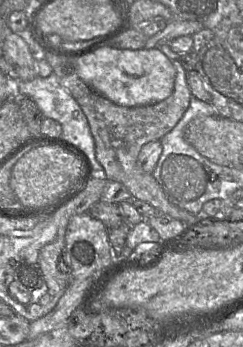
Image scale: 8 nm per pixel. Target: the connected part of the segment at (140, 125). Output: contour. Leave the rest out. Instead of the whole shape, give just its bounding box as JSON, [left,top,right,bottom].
[41,50,213,228]

